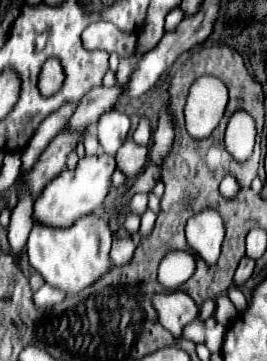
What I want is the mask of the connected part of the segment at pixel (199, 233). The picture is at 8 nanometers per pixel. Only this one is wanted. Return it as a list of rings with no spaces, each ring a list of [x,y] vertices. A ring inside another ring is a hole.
[[[203,209],[187,221],[187,243],[207,263],[215,265],[225,237],[223,219],[215,209]]]

